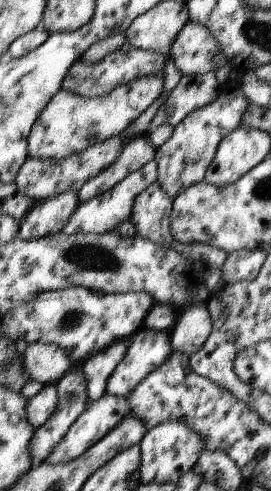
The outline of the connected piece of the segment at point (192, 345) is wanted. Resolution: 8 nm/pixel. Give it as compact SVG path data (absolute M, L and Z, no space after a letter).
M190 300L186 310L178 315L178 322L170 331L172 348L189 356L206 344L212 334L213 320L207 305L196 300Z

